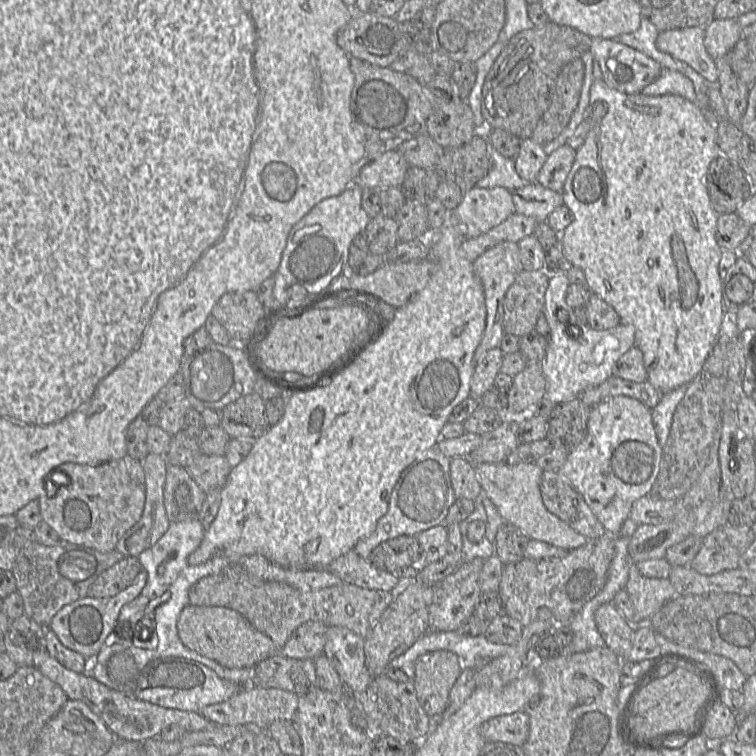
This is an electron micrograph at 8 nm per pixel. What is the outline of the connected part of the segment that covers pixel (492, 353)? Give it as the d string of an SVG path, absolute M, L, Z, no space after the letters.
M500 347L487 351L476 362L470 383L470 396L480 399L488 390L494 387L494 382L503 360Z

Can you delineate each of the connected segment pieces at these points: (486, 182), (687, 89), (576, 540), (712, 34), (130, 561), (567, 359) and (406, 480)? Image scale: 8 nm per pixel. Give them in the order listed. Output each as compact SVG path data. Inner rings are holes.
M493 147L491 156L492 169L478 182L477 187L483 189L502 187L512 192L525 186L526 182L516 172L514 159L503 156Z
M663 67L658 78L644 87L641 93L649 96L675 94L691 102L697 102L692 81L678 71Z
M506 462L481 463L475 465L475 470L482 494L491 500L504 521L518 527L530 539L543 541L566 551L577 549L589 541L547 510L540 491L543 469L535 462L515 465Z
M713 19L707 24L704 46L713 60L727 55L733 49L741 29L736 19Z
M126 556L95 579L89 587L87 597L113 597L133 584L142 570L138 557Z
M565 271L549 275L543 309L550 327L545 355L547 371L542 371L547 382L545 397L555 404L580 397L586 389L604 382L612 376L612 368L617 360L635 345L635 329L630 324L619 323L608 330L594 330L588 322L578 324L572 307L566 303L565 299L569 284ZM559 310L568 313L567 325L559 321ZM570 325L579 327L578 338L572 338L568 334Z
M436 447L430 448L401 473L391 493L388 511L378 520L374 532L353 548L359 556L368 560L371 551L382 542L400 535L416 536L445 523L448 510L456 500L450 480L450 459Z

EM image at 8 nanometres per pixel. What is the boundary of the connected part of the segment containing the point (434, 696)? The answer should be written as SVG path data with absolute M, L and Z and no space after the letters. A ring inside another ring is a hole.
M447 650L418 657L413 684L418 702L428 716L440 714L445 709L450 690L463 667L459 656Z

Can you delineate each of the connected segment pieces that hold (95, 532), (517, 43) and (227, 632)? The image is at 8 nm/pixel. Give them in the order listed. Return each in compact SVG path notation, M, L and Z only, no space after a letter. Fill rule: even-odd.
M130 455L100 465L82 465L65 462L46 478L47 496L38 498L42 520L56 531L62 541L94 549L101 553L116 549L119 539L141 518L145 499L146 482L142 462Z
M550 21L512 37L504 45L482 88L481 112L485 127L505 130L521 140L531 138L551 103L561 69L589 51L591 40L574 28Z
M187 605L178 617L177 632L186 647L226 668L252 669L277 652L269 637L256 630L240 613L226 607Z

